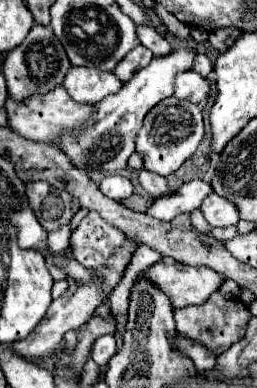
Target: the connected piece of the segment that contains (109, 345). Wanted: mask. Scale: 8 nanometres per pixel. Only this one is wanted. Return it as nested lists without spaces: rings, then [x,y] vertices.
[[[103,335],[93,343],[91,357],[97,365],[107,365],[107,361],[115,355],[115,337],[113,335]]]

